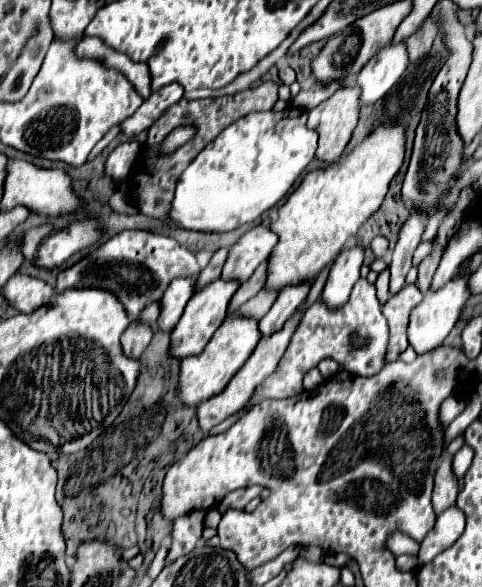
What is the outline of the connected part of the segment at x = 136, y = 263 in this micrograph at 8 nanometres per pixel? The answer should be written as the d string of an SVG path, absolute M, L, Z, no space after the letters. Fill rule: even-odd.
M126 230L112 236L100 248L90 252L84 260L58 274L56 292L64 292L72 286L96 286L110 290L124 304L128 316L134 320L148 304L162 298L170 280L176 276L198 276L200 266L196 256L178 246L174 238L150 234L144 230Z

